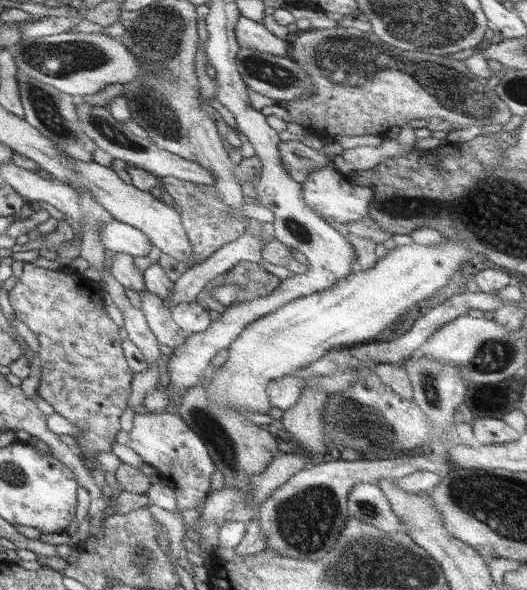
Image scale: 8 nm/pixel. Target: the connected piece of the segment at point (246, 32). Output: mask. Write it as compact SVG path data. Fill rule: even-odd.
M239 16L235 22L235 28L233 28L233 34L241 48L253 48L253 50L259 50L261 54L271 54L277 58L287 56L287 50L289 50L287 40L275 38L259 22Z

